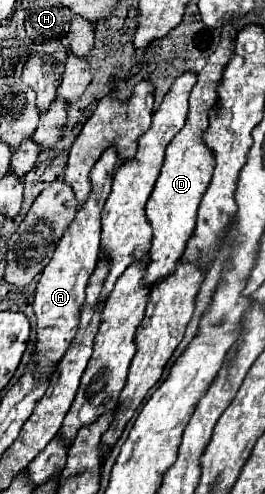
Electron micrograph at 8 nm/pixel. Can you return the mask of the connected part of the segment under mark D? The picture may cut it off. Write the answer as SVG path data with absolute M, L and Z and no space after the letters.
M226 24L222 28L220 48L208 58L206 66L198 72L198 82L190 94L190 112L188 112L186 124L176 134L172 144L168 144L160 178L150 194L148 204L146 204L146 218L148 218L148 222L152 226L152 234L154 234L150 258L148 258L146 274L144 274L144 284L148 288L152 288L160 280L164 280L164 276L174 274L176 260L182 258L186 242L194 234L198 204L210 184L210 176L214 170L214 158L202 140L202 136L204 136L202 132L208 128L208 112L216 106L216 88L220 84L220 76L222 76L222 72L234 52L234 38L230 36L230 30L232 30L232 24Z

